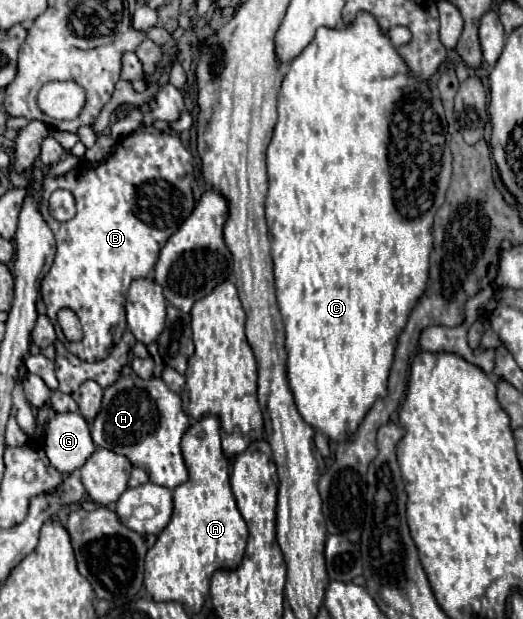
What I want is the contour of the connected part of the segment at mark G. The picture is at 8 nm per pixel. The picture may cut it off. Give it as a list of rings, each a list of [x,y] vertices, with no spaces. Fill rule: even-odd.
[[[57,413],[45,425],[45,453],[59,473],[73,473],[93,455],[89,425],[79,413]]]

